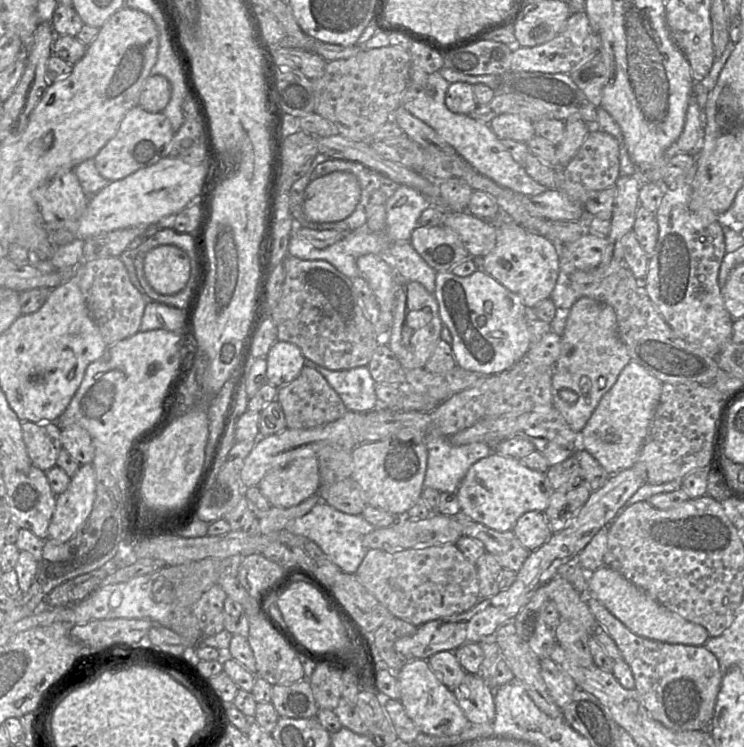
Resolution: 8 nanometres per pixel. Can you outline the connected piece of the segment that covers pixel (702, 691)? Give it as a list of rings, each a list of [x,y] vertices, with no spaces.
[[[592,594],[587,596],[586,603],[630,666],[635,690],[650,716],[674,731],[707,730],[724,674],[716,656],[704,646],[670,644],[636,635]]]

